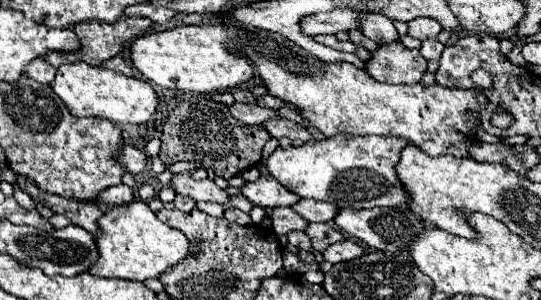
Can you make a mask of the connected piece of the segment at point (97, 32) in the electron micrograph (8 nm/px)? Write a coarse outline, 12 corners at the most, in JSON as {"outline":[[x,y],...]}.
{"outline":[[122,17],[112,25],[74,27],[80,51],[46,55],[56,69],[84,61],[102,65],[142,37],[152,21]]}

